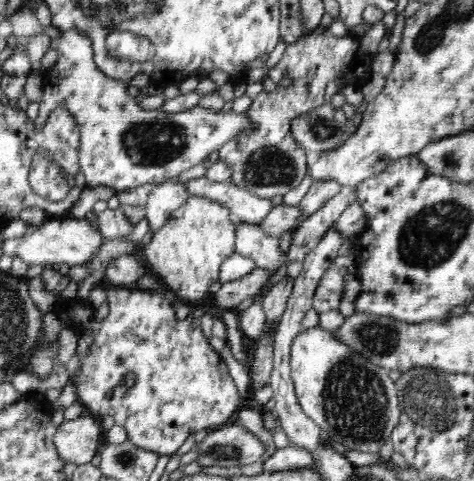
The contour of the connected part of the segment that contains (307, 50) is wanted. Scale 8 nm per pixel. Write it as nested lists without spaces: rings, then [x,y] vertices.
[[[327,29],[322,34],[318,35],[318,33],[314,33],[314,35],[310,35],[310,33],[304,35],[302,38],[298,39],[296,43],[292,43],[292,45],[286,46],[282,58],[277,63],[276,67],[282,71],[283,77],[289,77],[292,79],[292,84],[289,85],[285,90],[277,89],[273,91],[273,93],[260,93],[256,98],[253,98],[253,104],[248,111],[245,112],[245,115],[248,115],[252,122],[254,122],[254,129],[250,131],[246,131],[246,133],[238,134],[236,137],[233,137],[230,141],[227,141],[222,147],[219,149],[219,160],[222,162],[226,162],[226,165],[229,165],[229,170],[231,171],[231,182],[235,183],[238,187],[242,189],[246,189],[257,196],[272,199],[272,197],[276,197],[276,195],[286,195],[290,189],[294,189],[297,185],[300,185],[300,182],[304,179],[304,176],[307,174],[306,168],[306,154],[304,152],[303,147],[294,139],[294,136],[291,134],[290,129],[290,120],[295,119],[299,116],[306,115],[310,111],[313,111],[316,107],[325,105],[325,103],[330,103],[334,94],[338,92],[342,93],[344,87],[351,87],[351,85],[355,85],[355,87],[360,88],[362,85],[368,81],[371,77],[371,71],[373,66],[373,54],[370,54],[365,50],[364,47],[361,46],[360,39],[354,36],[354,34],[349,34],[344,37],[336,37],[332,35]]]

